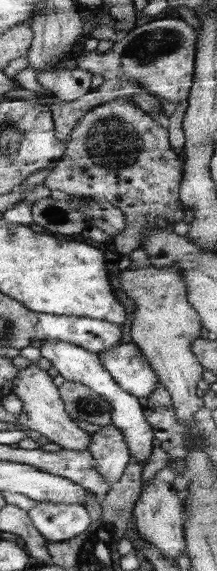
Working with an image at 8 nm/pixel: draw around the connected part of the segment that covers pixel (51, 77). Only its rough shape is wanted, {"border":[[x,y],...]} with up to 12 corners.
{"border":[[90,71],[38,72],[37,82],[64,101],[92,90]]}

